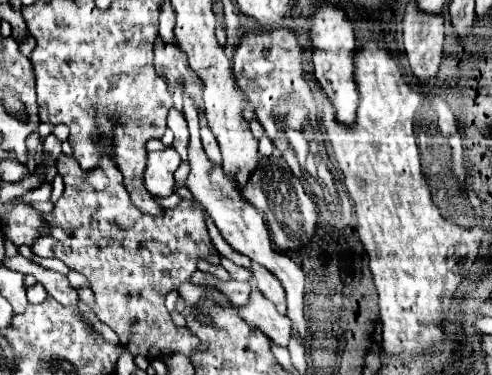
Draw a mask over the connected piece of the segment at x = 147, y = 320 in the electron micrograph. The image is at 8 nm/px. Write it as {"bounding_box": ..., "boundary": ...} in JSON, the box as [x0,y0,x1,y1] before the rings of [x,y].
{"bounding_box":[32,155,220,359],"boundary":[[[60,155],[56,159],[56,167],[66,187],[64,187],[64,195],[56,201],[54,211],[46,213],[46,221],[50,223],[50,233],[44,235],[42,239],[36,239],[36,243],[32,245],[34,255],[56,257],[64,261],[70,269],[82,273],[90,281],[92,291],[96,295],[96,305],[94,305],[96,317],[118,333],[120,343],[132,355],[144,355],[148,359],[154,359],[162,355],[182,353],[186,357],[192,357],[196,351],[202,351],[200,339],[188,327],[178,327],[164,305],[164,297],[172,289],[178,289],[180,283],[186,283],[192,277],[192,273],[198,269],[196,265],[200,259],[212,265],[220,263],[218,251],[214,249],[208,237],[202,211],[194,207],[190,201],[182,201],[178,207],[168,209],[166,215],[162,215],[162,219],[154,219],[152,215],[142,215],[130,203],[130,197],[126,195],[122,183],[122,173],[118,171],[118,167],[114,167],[114,163],[110,163],[110,159],[102,159],[100,167],[84,173],[74,157]]]}

